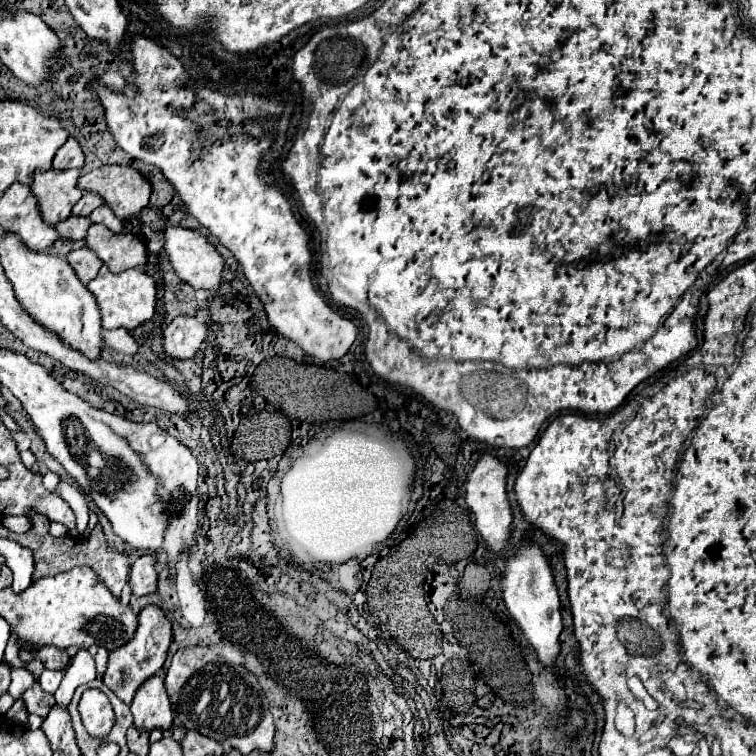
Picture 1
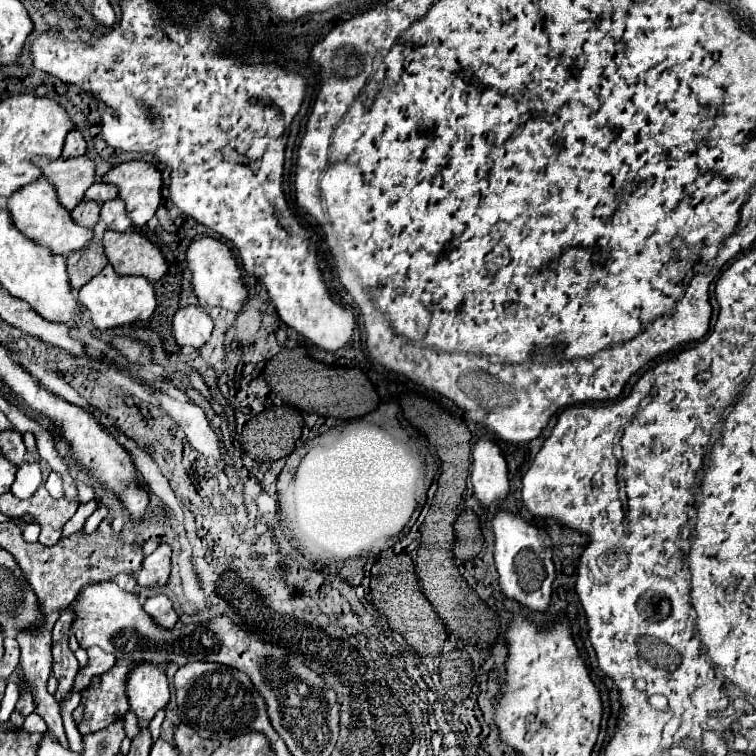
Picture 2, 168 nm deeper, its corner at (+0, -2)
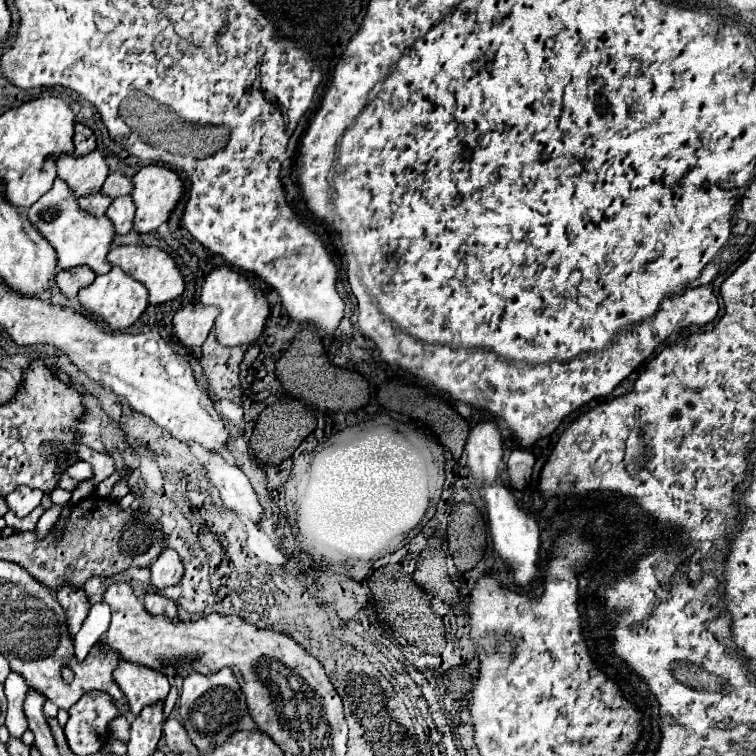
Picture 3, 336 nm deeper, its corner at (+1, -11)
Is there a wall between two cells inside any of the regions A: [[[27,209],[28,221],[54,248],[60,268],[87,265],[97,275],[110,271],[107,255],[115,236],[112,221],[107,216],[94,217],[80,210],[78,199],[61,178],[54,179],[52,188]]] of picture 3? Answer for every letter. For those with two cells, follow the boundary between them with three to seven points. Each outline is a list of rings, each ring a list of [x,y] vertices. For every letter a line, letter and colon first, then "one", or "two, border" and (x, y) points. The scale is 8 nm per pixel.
A: one

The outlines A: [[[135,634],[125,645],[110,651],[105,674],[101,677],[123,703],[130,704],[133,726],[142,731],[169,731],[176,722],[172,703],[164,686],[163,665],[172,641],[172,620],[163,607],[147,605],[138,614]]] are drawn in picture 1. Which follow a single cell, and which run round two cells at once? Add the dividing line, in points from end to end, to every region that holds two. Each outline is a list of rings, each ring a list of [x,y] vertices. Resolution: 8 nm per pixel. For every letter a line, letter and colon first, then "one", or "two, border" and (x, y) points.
A: two, border (162, 673), (153, 674), (136, 691), (130, 704)

